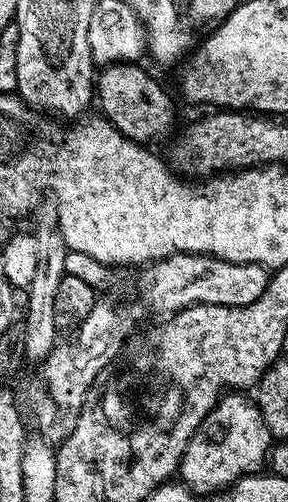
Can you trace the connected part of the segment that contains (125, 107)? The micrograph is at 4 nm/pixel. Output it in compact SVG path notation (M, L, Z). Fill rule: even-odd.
M114 62L112 66L102 67L97 74L94 93L97 106L99 102L103 109L100 110L102 117L110 120L126 138L147 144L150 138L163 138L176 129L175 110L166 88L141 67L133 62Z

